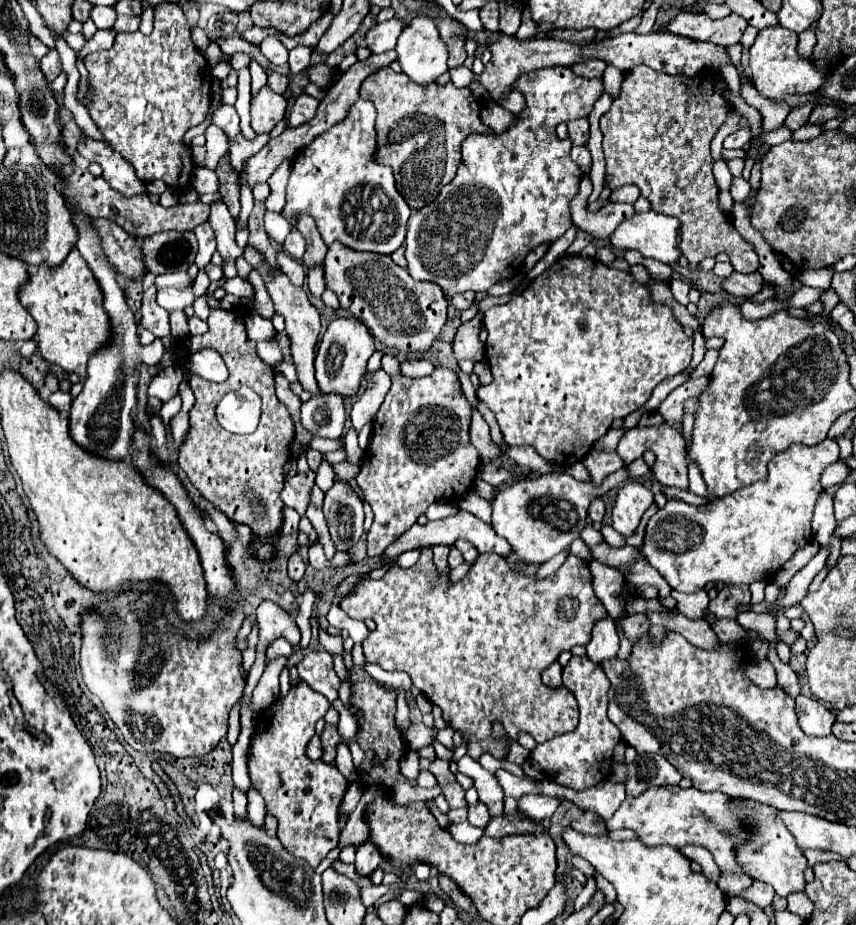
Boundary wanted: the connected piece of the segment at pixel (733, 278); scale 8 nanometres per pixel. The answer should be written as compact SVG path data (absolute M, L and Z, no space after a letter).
M732 273L728 279L722 281L722 289L736 297L752 297L762 289L762 275L760 273Z

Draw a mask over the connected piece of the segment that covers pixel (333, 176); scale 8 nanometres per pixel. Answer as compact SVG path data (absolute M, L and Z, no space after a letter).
M358 99L350 107L344 121L336 123L318 135L308 147L304 147L304 151L296 153L282 215L294 225L294 213L310 213L326 245L340 241L356 251L390 255L404 243L406 223L412 209L396 191L392 169L374 163L374 119L374 105L370 101Z

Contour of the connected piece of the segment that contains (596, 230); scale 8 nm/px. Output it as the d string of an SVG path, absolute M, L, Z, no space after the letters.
M582 177L580 185L584 185L584 191L576 193L576 197L570 201L570 213L572 213L572 225L578 231L586 231L592 235L592 239L608 239L612 231L628 217L634 215L634 207L628 203L606 203L600 211L592 213L588 211L588 198L592 191L591 181Z

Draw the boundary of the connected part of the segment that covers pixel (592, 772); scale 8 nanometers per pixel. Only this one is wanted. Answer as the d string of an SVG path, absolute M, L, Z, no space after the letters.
M572 657L562 671L562 681L568 691L576 697L579 706L579 721L572 733L564 733L556 739L546 741L544 745L536 745L530 753L530 759L540 765L540 769L558 785L582 791L594 787L610 775L612 765L612 749L620 743L618 727L608 721L608 677L600 669L598 663L584 657Z

